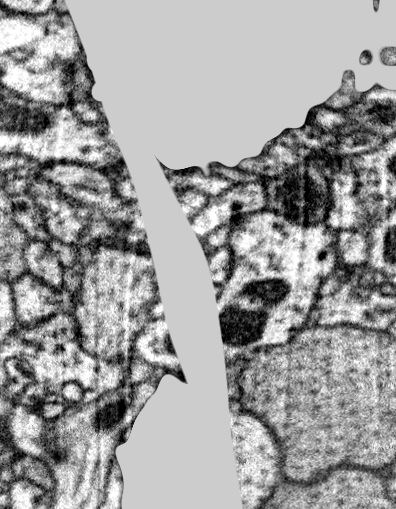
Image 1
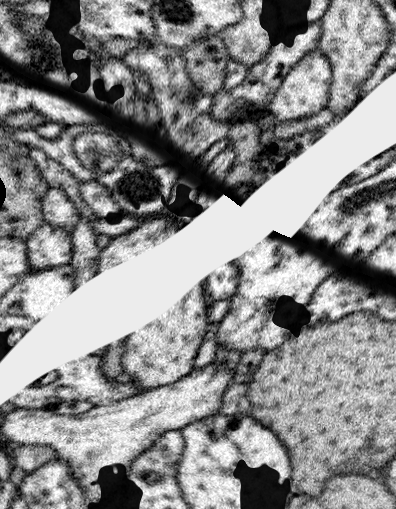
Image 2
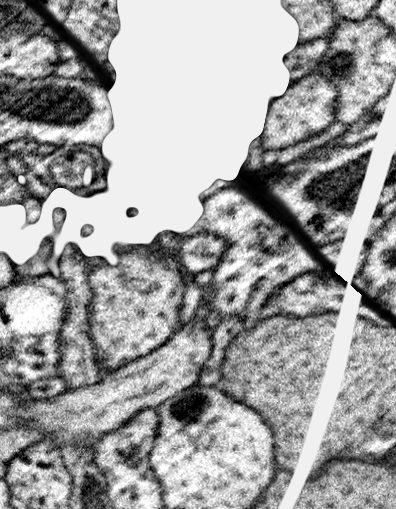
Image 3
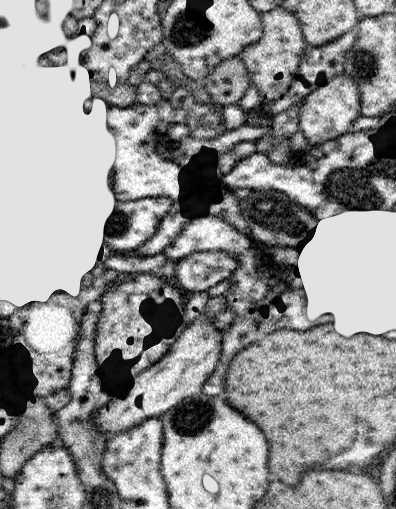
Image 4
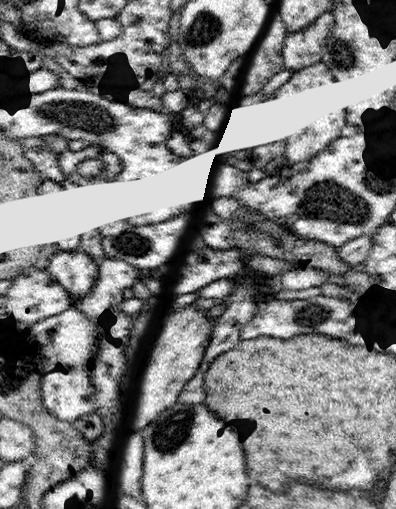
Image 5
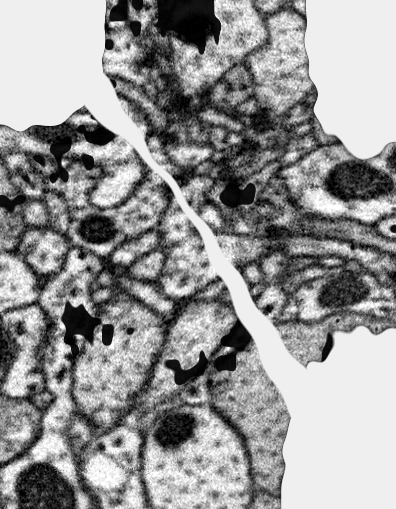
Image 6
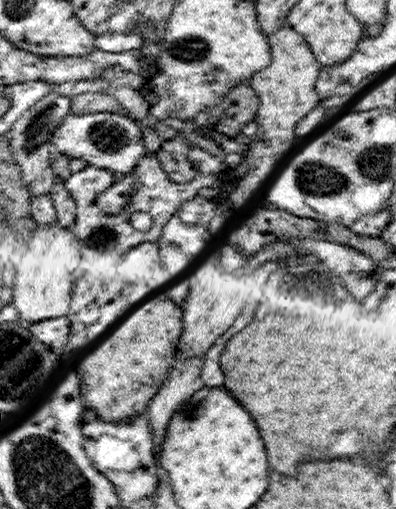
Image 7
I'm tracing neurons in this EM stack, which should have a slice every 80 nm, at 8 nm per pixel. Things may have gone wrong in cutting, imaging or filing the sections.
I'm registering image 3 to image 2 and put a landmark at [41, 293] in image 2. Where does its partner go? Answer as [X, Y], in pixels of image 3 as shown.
[25, 308]

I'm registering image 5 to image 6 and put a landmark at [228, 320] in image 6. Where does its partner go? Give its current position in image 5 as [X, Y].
[217, 320]

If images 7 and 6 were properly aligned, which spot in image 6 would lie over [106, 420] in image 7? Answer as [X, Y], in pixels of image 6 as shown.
[95, 439]

